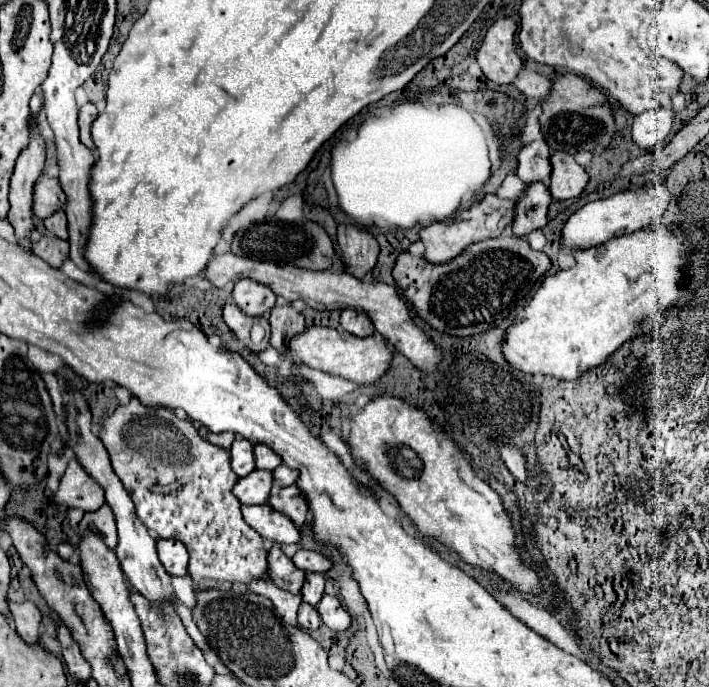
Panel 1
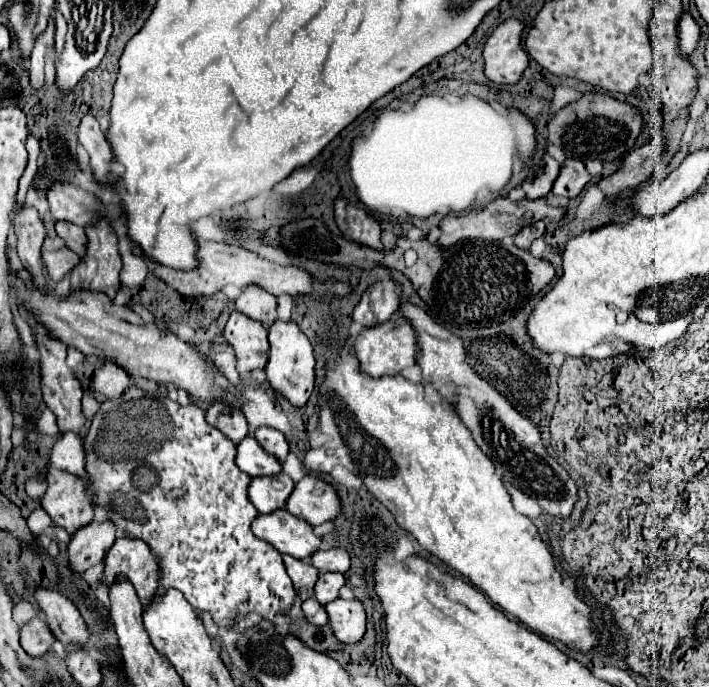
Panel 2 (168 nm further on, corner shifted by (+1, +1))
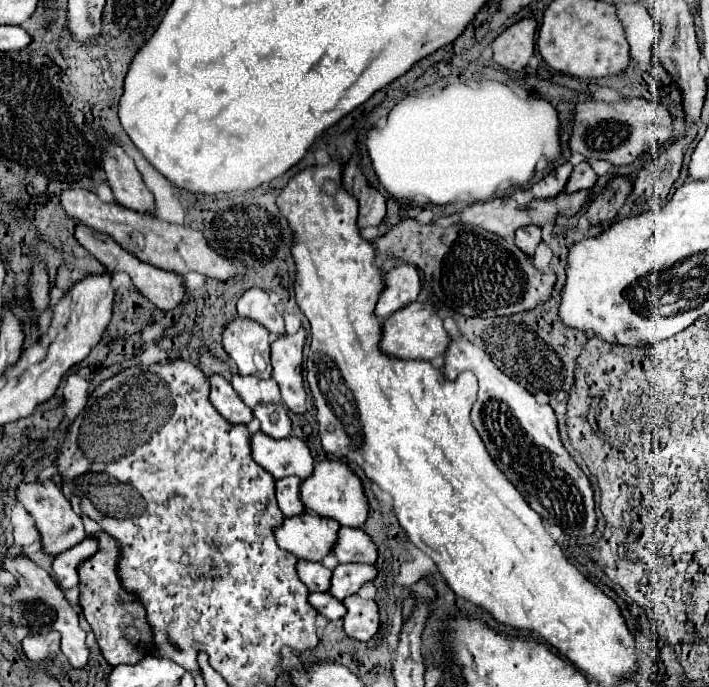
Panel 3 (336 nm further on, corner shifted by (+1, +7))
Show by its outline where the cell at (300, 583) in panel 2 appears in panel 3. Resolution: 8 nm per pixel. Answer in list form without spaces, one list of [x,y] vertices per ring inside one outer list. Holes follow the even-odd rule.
[[[299,560],[297,572],[299,572],[299,578],[313,592],[327,592],[331,588],[331,570],[327,570],[321,562]]]

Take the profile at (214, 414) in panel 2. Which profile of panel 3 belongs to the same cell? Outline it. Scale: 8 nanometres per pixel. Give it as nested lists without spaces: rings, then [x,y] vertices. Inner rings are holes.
[[[221,374],[211,376],[211,402],[219,414],[233,424],[249,424],[253,418],[251,408],[239,398],[239,394]]]

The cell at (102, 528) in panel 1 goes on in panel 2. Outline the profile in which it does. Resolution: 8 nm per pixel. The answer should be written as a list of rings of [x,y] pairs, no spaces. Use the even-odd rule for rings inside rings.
[[[111,520],[105,522],[89,522],[81,526],[71,542],[69,542],[69,564],[75,572],[85,572],[87,568],[105,560],[109,546],[115,542],[115,524]]]

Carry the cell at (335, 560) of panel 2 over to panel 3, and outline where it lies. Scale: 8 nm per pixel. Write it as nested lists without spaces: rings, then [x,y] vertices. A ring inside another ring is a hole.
[[[341,528],[333,556],[339,562],[375,562],[377,546],[361,528]]]

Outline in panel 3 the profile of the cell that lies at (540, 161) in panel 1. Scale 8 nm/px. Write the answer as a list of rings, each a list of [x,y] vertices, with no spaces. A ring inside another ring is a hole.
[[[569,162],[557,166],[555,172],[551,172],[549,176],[545,176],[541,182],[533,184],[531,192],[535,194],[535,198],[541,198],[541,200],[547,200],[547,198],[555,198],[557,194],[561,194],[565,190],[565,184],[571,176],[571,170],[573,166]]]

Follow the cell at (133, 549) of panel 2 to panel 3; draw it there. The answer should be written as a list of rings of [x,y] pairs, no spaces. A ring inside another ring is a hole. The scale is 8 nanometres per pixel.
[[[95,532],[93,538],[99,540],[99,550],[79,566],[81,612],[87,618],[91,630],[97,638],[103,658],[111,666],[137,664],[147,654],[143,650],[135,650],[137,648],[135,636],[141,634],[143,646],[149,646],[149,630],[147,630],[149,626],[145,624],[145,610],[141,608],[141,604],[137,604],[137,600],[133,600],[133,596],[129,596],[121,588],[121,584],[117,580],[117,570],[115,570],[117,568],[117,542],[105,532]]]

